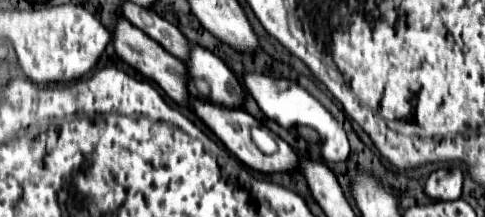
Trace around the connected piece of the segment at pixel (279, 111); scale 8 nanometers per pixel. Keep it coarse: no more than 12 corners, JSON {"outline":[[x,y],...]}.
{"outline":[[246,73],[268,119],[310,127],[324,161],[348,159],[344,129],[306,89],[288,79]]}

